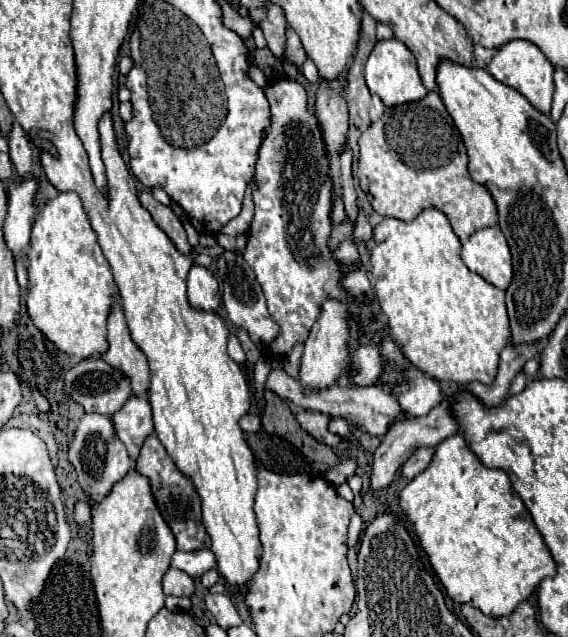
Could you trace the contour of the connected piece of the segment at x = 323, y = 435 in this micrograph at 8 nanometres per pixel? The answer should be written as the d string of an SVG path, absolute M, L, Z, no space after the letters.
M301 411L301 413L297 413L297 421L317 441L321 441L325 445L331 445L331 447L341 443L341 437L327 431L327 421L329 421L327 415L323 415L319 411Z

